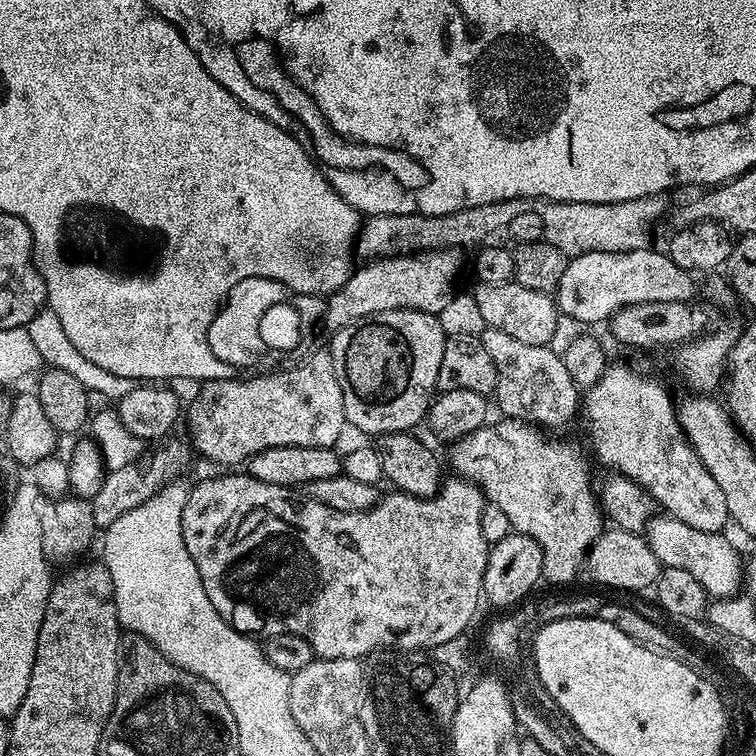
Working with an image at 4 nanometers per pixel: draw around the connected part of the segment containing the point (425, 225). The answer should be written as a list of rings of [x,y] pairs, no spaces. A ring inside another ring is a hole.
[[[503,200],[490,202],[486,206],[463,208],[445,216],[419,216],[414,214],[378,214],[367,217],[361,223],[355,251],[364,258],[383,258],[385,256],[406,256],[418,252],[430,252],[437,248],[458,248],[468,250],[471,244],[480,246],[496,231],[507,229],[510,218],[523,212],[533,211],[530,200]]]

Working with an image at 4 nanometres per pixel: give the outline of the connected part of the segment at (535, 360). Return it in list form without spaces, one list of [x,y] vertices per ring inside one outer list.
[[[485,327],[483,331],[482,342],[486,346],[486,354],[490,354],[494,361],[498,377],[494,400],[500,403],[500,408],[504,411],[501,413],[507,419],[523,420],[526,424],[534,424],[544,430],[553,430],[552,428],[566,427],[575,418],[576,412],[578,416],[582,408],[582,392],[576,387],[574,378],[570,378],[564,365],[564,357],[559,351],[551,352],[553,349],[548,346],[530,346],[530,342],[521,342],[511,334],[502,334],[502,330]]]

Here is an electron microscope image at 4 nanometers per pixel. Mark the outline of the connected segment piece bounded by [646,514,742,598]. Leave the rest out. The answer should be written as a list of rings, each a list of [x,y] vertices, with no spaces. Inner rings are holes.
[[[671,514],[657,515],[656,519],[649,522],[646,533],[650,550],[654,550],[654,554],[660,559],[664,568],[677,568],[694,574],[694,578],[702,582],[702,586],[712,598],[733,597],[741,589],[742,556],[736,553],[735,546],[726,537],[727,535],[718,532],[694,530],[694,526],[686,526],[686,522],[675,520]]]

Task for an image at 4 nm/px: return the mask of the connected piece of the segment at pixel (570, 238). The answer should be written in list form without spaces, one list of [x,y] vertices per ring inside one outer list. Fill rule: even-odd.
[[[664,196],[634,198],[630,202],[613,204],[540,202],[534,210],[542,218],[546,243],[571,258],[587,252],[629,252],[649,247],[652,223],[663,214],[664,202]]]

